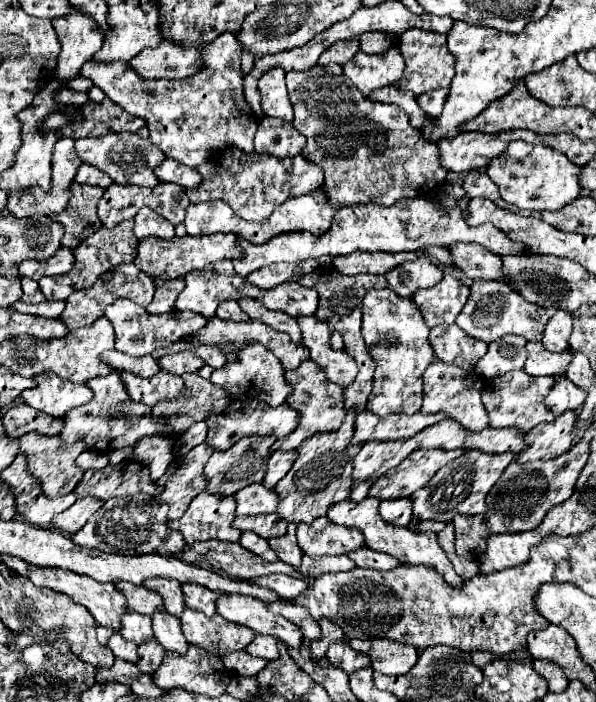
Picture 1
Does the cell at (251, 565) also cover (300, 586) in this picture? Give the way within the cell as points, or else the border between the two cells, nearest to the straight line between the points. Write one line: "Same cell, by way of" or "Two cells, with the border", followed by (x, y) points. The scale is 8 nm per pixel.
Two cells, with the border (250, 581), (252, 579), (259, 579), (260, 577), (268, 576), (269, 574), (281, 573), (288, 574), (294, 577), (299, 577), (309, 582)

